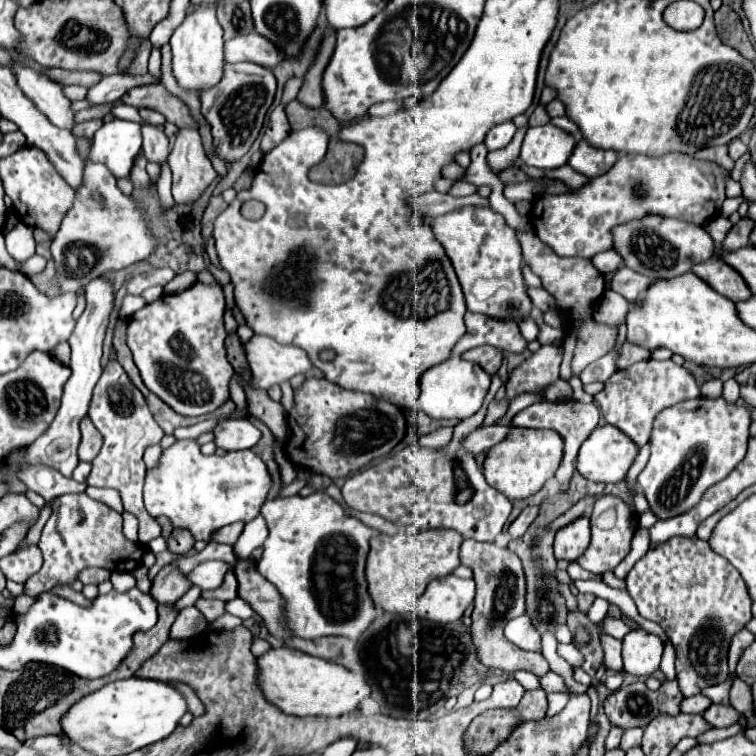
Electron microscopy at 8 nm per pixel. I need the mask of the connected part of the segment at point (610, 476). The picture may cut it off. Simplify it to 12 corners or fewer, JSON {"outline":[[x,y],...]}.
{"outline":[[597,427],[581,445],[577,471],[623,481],[637,445],[617,427]]}

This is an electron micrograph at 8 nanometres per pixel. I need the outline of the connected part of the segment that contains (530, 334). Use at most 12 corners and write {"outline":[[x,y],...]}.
{"outline":[[531,317],[519,319],[527,341],[537,339],[539,329]]}

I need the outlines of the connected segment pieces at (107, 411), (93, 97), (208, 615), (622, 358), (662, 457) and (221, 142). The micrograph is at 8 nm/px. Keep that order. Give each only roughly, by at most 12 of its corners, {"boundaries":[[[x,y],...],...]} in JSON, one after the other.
{"boundaries":[[[117,361],[93,389],[103,435],[87,483],[119,491],[147,545],[143,451],[165,433]],[[117,73],[87,89],[89,103],[113,103],[137,85],[157,83],[147,75]],[[219,599],[195,601],[195,607],[207,621],[215,621],[225,613],[225,603]],[[625,341],[617,359],[617,369],[647,361],[649,349]],[[697,397],[653,421],[637,479],[659,519],[745,457],[749,407]],[[255,63],[225,65],[201,95],[213,149],[239,161],[275,97]]]}

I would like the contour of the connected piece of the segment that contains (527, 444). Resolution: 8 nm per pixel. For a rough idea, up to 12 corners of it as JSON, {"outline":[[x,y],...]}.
{"outline":[[513,427],[483,463],[509,501],[541,491],[563,459],[549,429]]}

